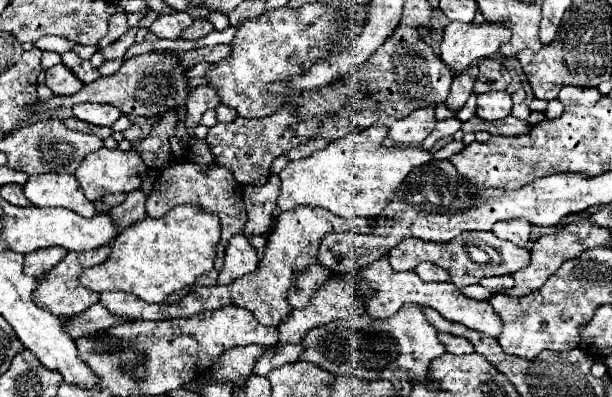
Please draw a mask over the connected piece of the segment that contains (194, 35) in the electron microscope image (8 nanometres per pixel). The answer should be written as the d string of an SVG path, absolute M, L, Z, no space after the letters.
M194 20L194 24L192 24L192 28L188 28L188 30L184 30L182 34L180 34L180 38L182 40L198 40L198 38L204 38L208 32L212 32L212 24L208 24L208 20Z

